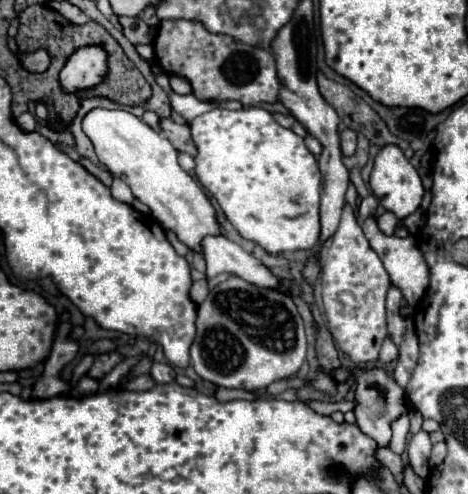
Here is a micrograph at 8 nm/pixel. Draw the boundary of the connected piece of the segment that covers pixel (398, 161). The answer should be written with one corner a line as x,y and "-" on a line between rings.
387,144
377,152
369,186
371,186
373,194
379,198
381,206
385,210
395,212
399,218
407,218
409,214
413,214
419,208
421,198
423,198
423,184
421,184
421,178
419,178
417,170
403,156
401,148
395,146
395,144

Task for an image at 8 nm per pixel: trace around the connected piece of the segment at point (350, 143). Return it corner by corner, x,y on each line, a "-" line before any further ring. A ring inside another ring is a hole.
343,130
341,132
341,152
343,156
353,156
357,148
357,134
353,130

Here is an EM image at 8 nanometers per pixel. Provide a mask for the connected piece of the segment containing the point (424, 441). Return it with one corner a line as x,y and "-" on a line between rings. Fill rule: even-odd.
417,432
411,442
409,442
409,462
411,462
411,468
417,476
421,478
427,478
429,476
429,454
431,454
431,440
429,440
429,434
427,432

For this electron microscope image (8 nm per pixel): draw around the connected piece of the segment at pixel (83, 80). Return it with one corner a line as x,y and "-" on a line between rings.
91,46
79,48
71,60
67,60
59,78
65,92
75,92
99,84
103,72
107,72
107,56
103,56
103,48

